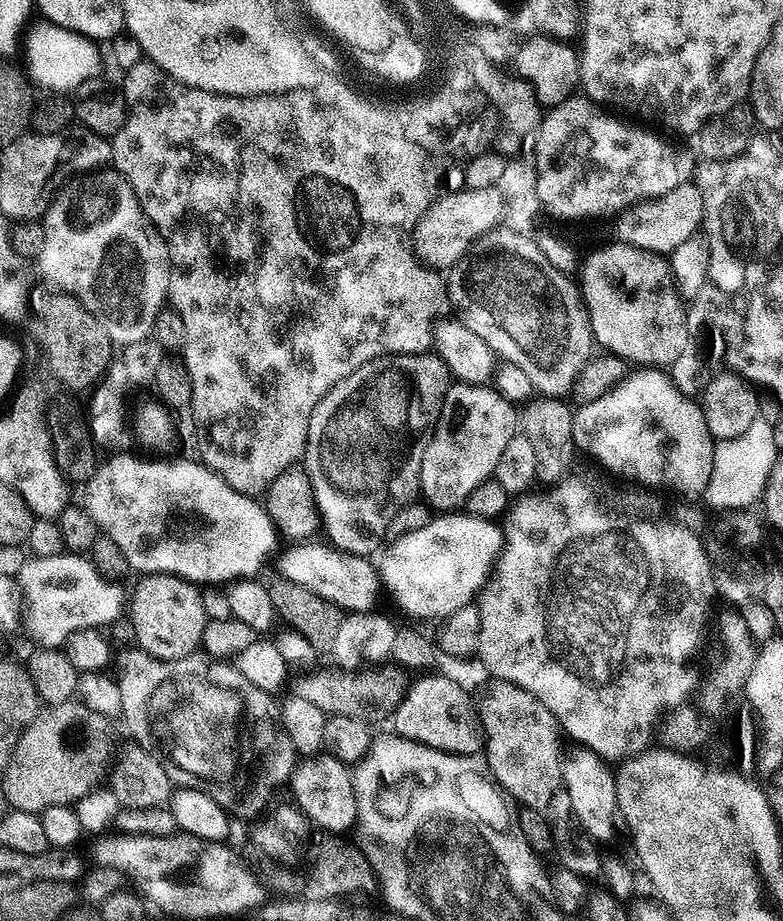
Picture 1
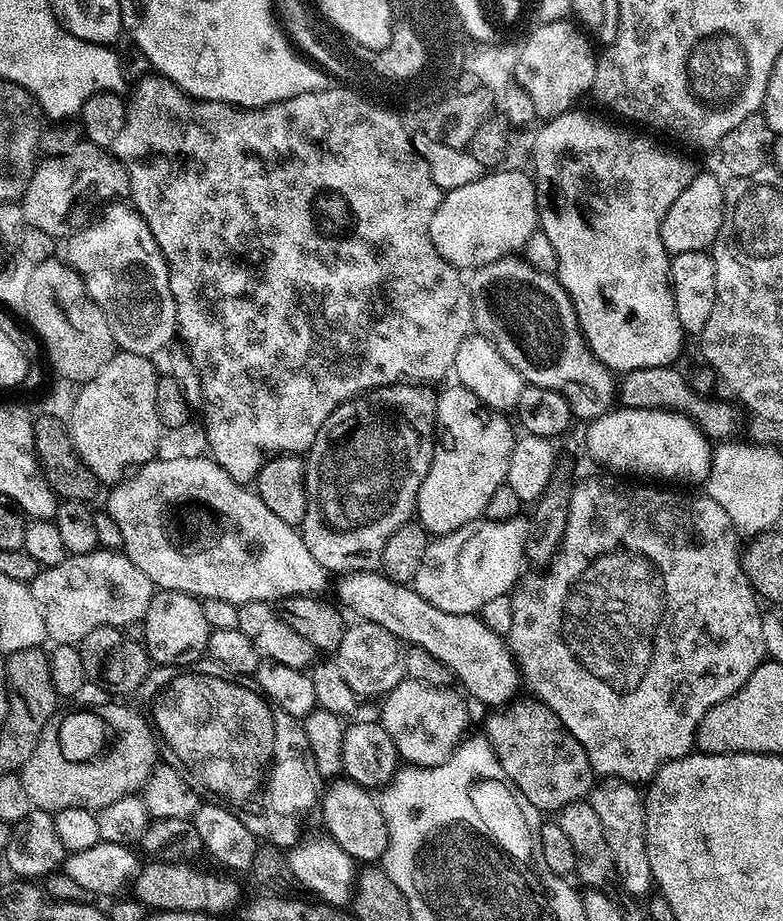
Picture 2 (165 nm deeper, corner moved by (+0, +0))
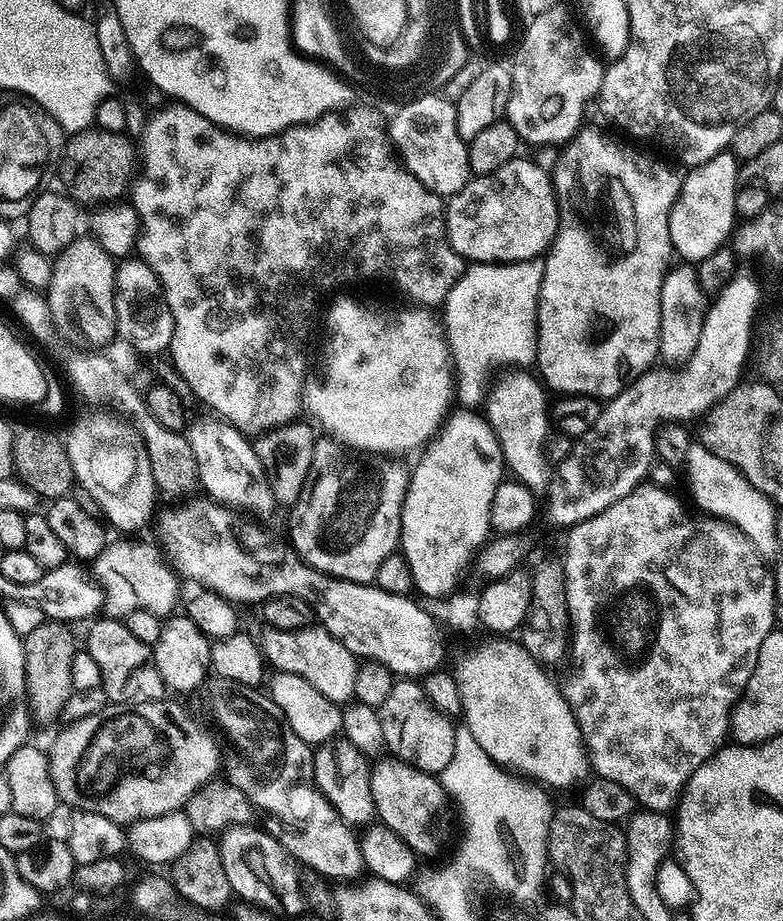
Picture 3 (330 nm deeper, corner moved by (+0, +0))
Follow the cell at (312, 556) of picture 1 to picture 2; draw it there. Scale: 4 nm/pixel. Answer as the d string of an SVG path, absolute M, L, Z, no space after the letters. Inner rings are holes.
M379 570L371 572L350 572L339 577L340 585L336 592L341 600L352 610L357 612L360 620L369 620L394 634L405 645L421 647L427 653L432 654L440 663L444 663L452 672L453 677L460 680L459 687L469 697L473 696L480 704L489 704L489 709L500 710L511 705L517 699L516 691L522 685L522 675L516 659L512 657L512 650L508 646L507 639L503 635L495 633L476 614L446 614L446 610L438 610L438 606L430 606L426 598L416 593L415 587L407 584L398 584L386 578Z

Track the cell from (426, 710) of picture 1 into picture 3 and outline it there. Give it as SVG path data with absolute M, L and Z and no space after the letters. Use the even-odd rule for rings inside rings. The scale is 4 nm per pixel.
M412 678L397 679L386 697L386 702L382 702L378 711L385 734L385 749L395 759L433 774L450 766L457 725L431 704L430 698L424 693L423 683Z

